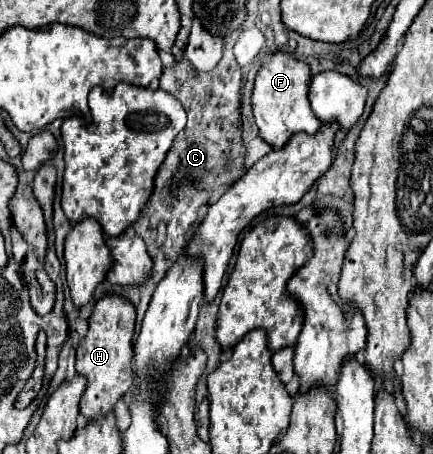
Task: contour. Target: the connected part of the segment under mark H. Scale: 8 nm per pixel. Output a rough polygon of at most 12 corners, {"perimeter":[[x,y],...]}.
{"perimeter":[[96,301],[76,349],[86,421],[132,387],[136,309]]}

